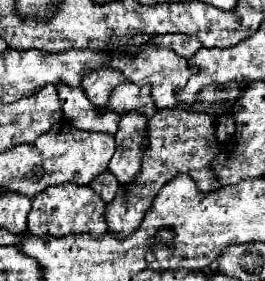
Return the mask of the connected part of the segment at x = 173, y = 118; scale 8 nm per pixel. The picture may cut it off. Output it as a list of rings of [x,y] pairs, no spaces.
[[[183,108],[157,110],[149,118],[147,138],[149,138],[149,148],[145,150],[143,166],[137,176],[137,182],[121,186],[115,200],[107,204],[105,218],[111,234],[133,234],[133,230],[137,230],[137,226],[141,224],[141,218],[145,216],[153,198],[177,174],[189,174],[201,192],[215,190],[217,178],[213,178],[211,160],[219,154],[219,144],[215,138],[213,116],[187,112]]]

